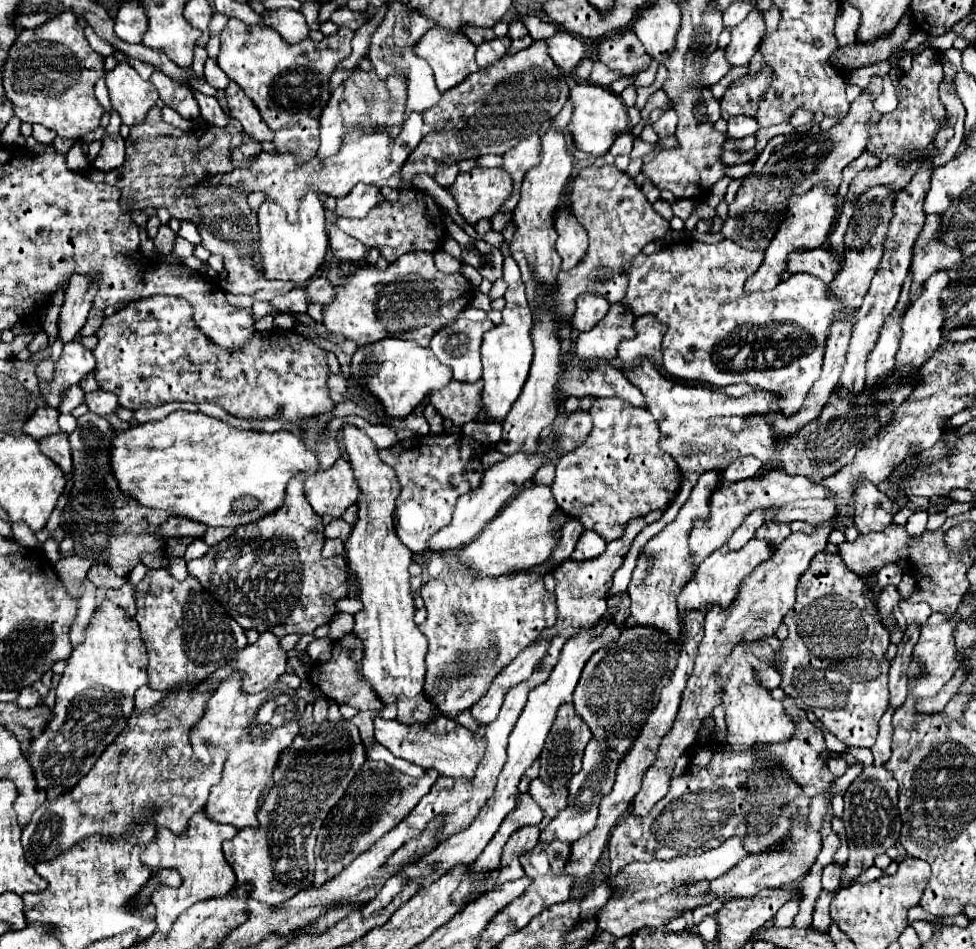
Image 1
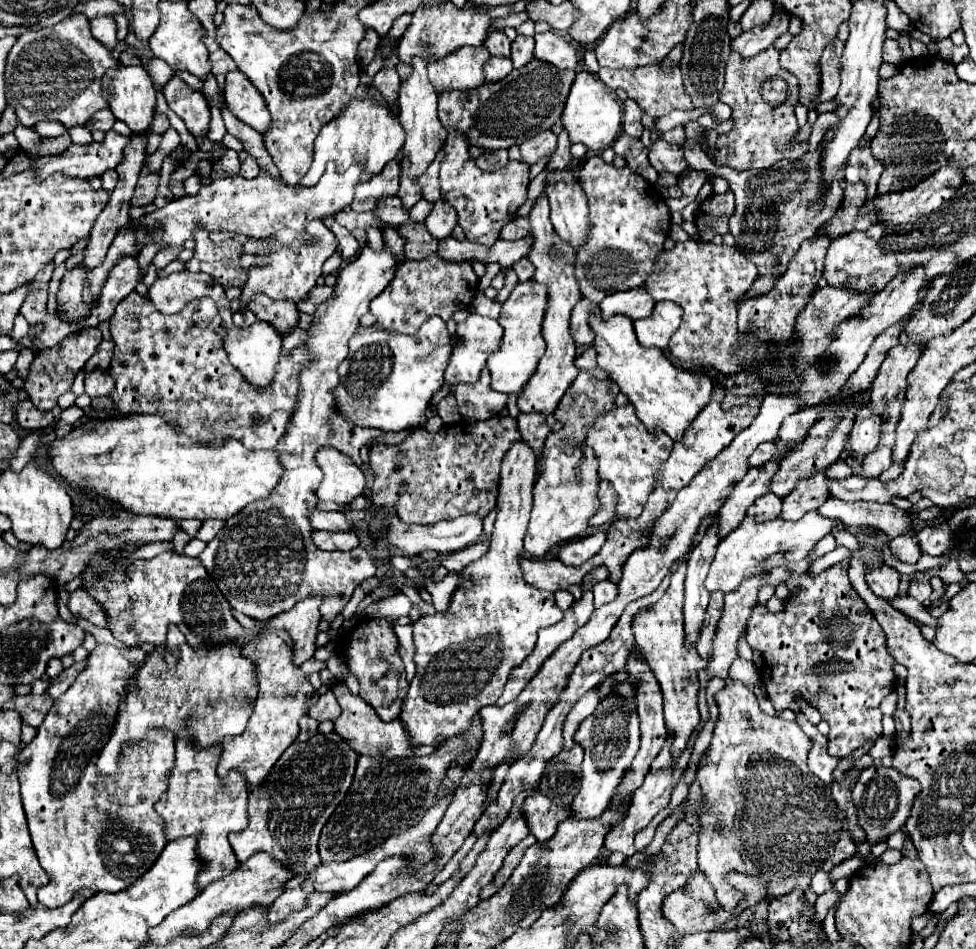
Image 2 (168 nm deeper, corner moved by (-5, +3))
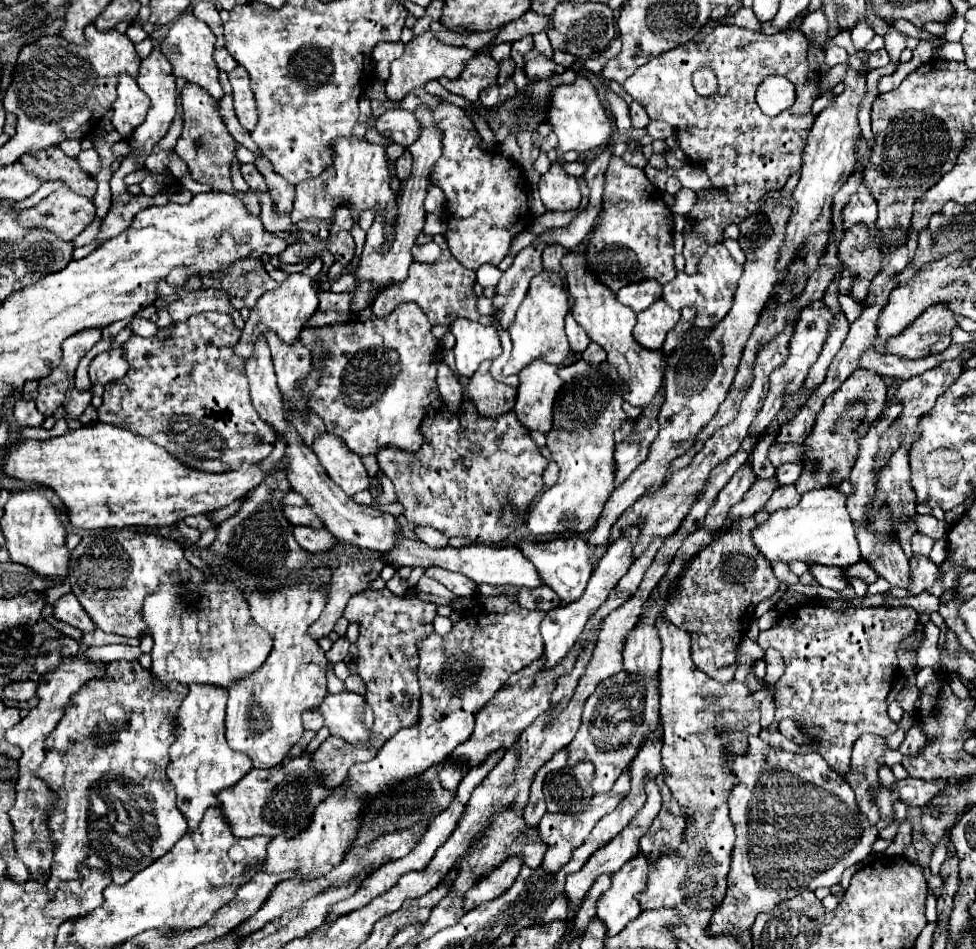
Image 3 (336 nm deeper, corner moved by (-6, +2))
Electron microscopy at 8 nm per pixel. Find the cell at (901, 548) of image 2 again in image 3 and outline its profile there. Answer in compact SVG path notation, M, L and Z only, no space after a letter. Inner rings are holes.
M914 533L914 535L912 535L912 551L914 551L916 557L928 557L932 545L934 545L934 539L924 537L924 535L920 535L920 533Z

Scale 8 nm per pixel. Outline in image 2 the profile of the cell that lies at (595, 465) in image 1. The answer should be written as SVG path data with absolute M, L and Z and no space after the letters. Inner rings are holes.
M615 406L611 412L601 414L587 432L585 446L593 448L599 460L599 480L609 480L617 494L617 518L637 518L651 494L659 466L669 458L673 440L667 434L649 432L639 422L635 408Z

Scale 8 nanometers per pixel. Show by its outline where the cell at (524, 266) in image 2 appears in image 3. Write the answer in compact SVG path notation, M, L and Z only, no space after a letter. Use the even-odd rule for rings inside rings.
M532 243L524 247L510 269L504 271L500 283L496 285L496 295L492 299L494 303L494 317L502 323L504 329L508 329L508 323L514 319L522 299L526 297L530 279L542 271L542 251L546 245Z

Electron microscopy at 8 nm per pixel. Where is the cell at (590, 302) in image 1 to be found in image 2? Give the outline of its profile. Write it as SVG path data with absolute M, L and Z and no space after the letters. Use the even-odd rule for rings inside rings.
M583 298L583 300L579 300L575 304L575 308L571 312L571 336L581 346L589 346L593 342L593 338L595 338L593 330L587 324L589 308L591 308L591 302L587 298Z

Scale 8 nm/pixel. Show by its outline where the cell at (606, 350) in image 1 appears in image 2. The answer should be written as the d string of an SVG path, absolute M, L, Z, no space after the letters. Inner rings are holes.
M639 286L633 290L625 290L625 292L607 296L601 302L601 312L603 312L603 318L611 318L615 314L625 314L631 320L639 320L639 318L651 316L653 304L655 304L655 300L647 294L647 290L643 290L643 286Z

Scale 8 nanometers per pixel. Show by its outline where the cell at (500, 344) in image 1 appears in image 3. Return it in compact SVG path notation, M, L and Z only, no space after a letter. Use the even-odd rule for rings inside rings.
M542 271L540 275L536 275L530 283L530 289L526 293L526 299L522 301L516 319L510 323L508 333L512 337L512 355L510 361L506 363L506 367L502 369L502 375L518 375L524 365L532 363L538 357L548 356L549 363L565 366L570 357L570 347L568 347L568 339L564 333L564 317L568 313L568 297L564 293L562 287L562 279L560 275L552 275L550 271Z

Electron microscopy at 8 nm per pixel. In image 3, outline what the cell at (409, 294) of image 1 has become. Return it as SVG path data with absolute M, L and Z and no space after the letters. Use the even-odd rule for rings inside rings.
M446 249L446 253L436 263L414 261L408 279L402 281L400 285L388 287L388 291L382 291L376 297L376 303L372 303L372 311L376 317L388 317L398 305L414 301L428 315L432 325L450 325L458 317L480 319L480 313L476 309L478 297L474 295L474 283L476 283L476 273L456 263L452 253Z

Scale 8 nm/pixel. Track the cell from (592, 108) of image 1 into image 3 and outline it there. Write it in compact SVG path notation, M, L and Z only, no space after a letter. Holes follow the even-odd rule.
M578 77L572 85L560 85L552 91L552 111L548 115L548 123L554 127L558 135L560 151L590 151L602 147L612 137L612 119L606 115L602 99L592 85L590 79Z

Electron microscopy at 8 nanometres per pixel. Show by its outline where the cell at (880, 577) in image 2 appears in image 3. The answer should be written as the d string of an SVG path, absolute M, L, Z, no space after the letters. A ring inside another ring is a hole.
M858 561L854 565L848 567L848 575L854 575L854 577L860 577L862 581L868 583L868 573L870 573L870 567L866 565L866 561Z

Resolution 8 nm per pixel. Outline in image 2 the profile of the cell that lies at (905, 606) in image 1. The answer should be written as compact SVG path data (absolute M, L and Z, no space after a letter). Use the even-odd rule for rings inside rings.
M911 582L911 586L909 586L909 594L911 594L913 598L917 598L919 602L923 602L923 600L927 600L927 598L931 596L931 584Z

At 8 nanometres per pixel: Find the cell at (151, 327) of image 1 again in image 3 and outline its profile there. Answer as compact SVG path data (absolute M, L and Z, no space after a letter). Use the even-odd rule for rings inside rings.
M216 311L162 327L152 337L132 335L124 343L130 369L120 383L106 387L98 421L128 427L202 471L230 471L244 459L264 461L274 449L276 431L252 407L244 359L234 353L239 339L232 319Z

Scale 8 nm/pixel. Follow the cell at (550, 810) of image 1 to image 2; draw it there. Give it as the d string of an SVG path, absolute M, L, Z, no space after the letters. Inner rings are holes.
M537 792L523 802L523 814L527 814L529 832L537 838L537 842L547 842L553 838L559 822L569 818L569 808L553 806L547 796Z

